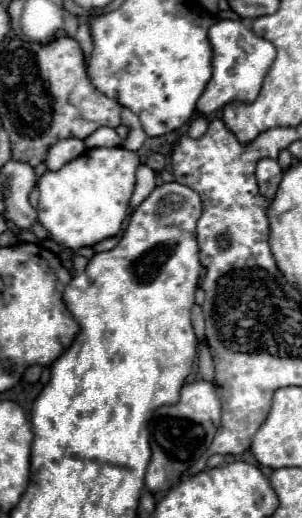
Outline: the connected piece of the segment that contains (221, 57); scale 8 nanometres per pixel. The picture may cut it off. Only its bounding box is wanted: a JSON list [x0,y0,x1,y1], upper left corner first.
[196,19,276,115]

